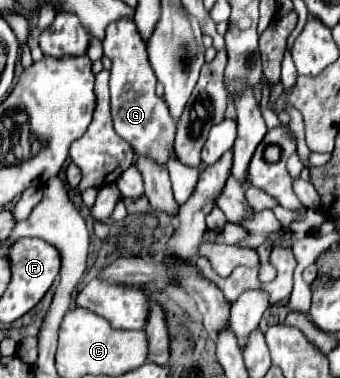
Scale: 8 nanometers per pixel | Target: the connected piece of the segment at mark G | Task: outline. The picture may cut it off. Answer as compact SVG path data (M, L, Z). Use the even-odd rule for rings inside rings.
M119 20L107 26L103 54L113 62L111 116L115 132L127 140L137 154L149 154L151 158L159 160L159 164L167 164L175 140L175 120L171 118L165 100L155 94L157 78L147 60L145 44L139 40L139 32L135 32L133 20Z

